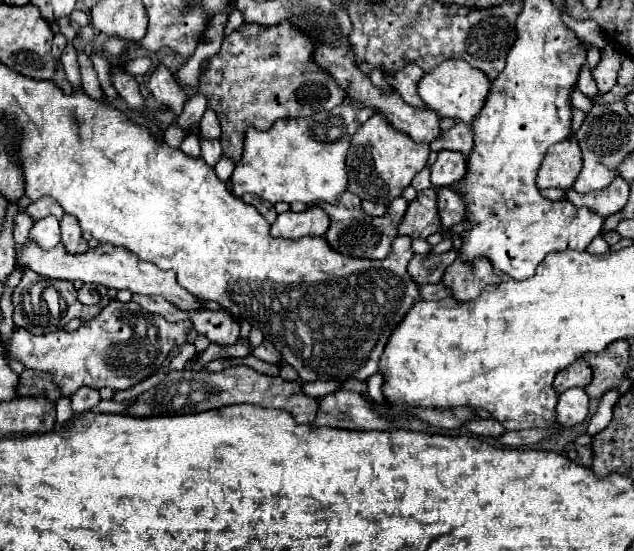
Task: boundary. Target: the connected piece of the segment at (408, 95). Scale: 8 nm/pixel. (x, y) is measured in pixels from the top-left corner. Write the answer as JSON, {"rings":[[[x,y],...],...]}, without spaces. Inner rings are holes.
{"rings":[[[412,64],[412,66],[402,68],[400,72],[396,72],[396,76],[384,76],[384,78],[386,78],[386,82],[388,82],[390,86],[394,86],[394,90],[396,90],[408,104],[420,108],[420,106],[424,106],[424,102],[420,100],[420,96],[418,96],[418,92],[416,92],[416,82],[422,78],[422,74],[424,74],[424,70],[422,70],[422,68],[416,68],[416,66]]]}

